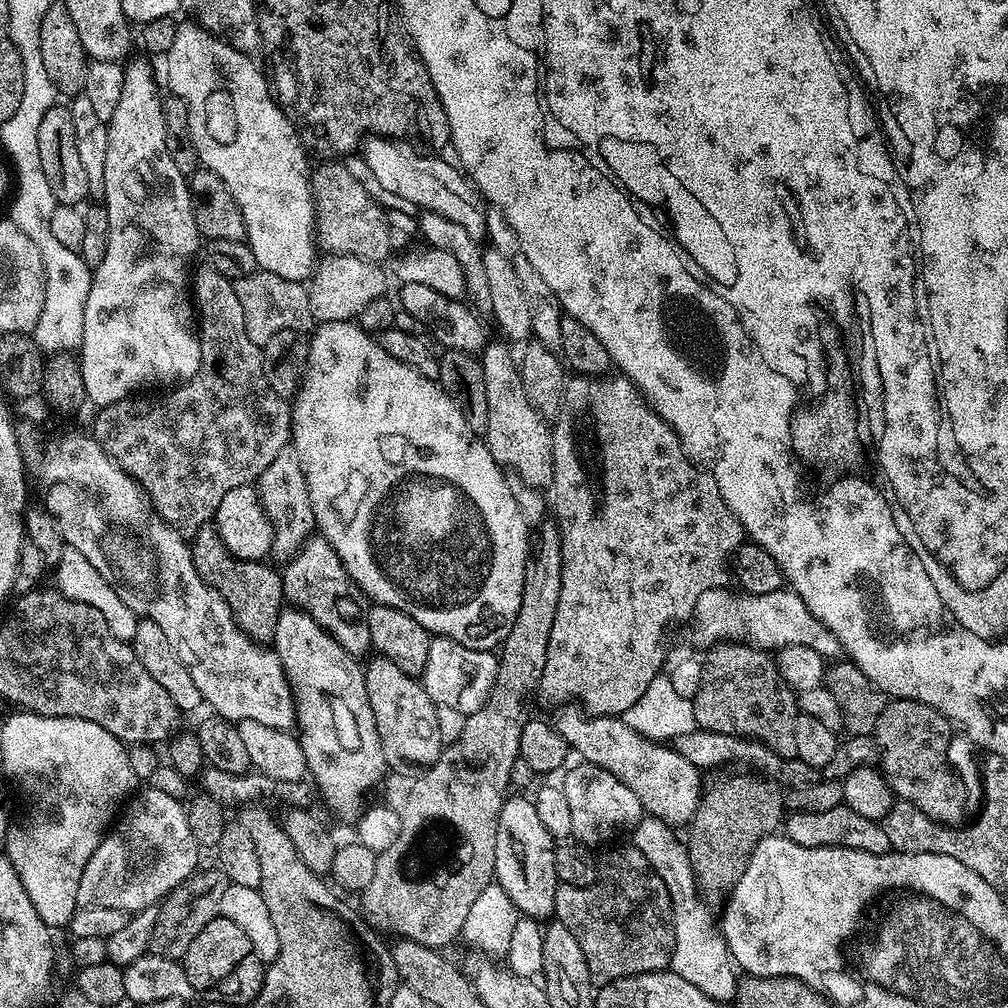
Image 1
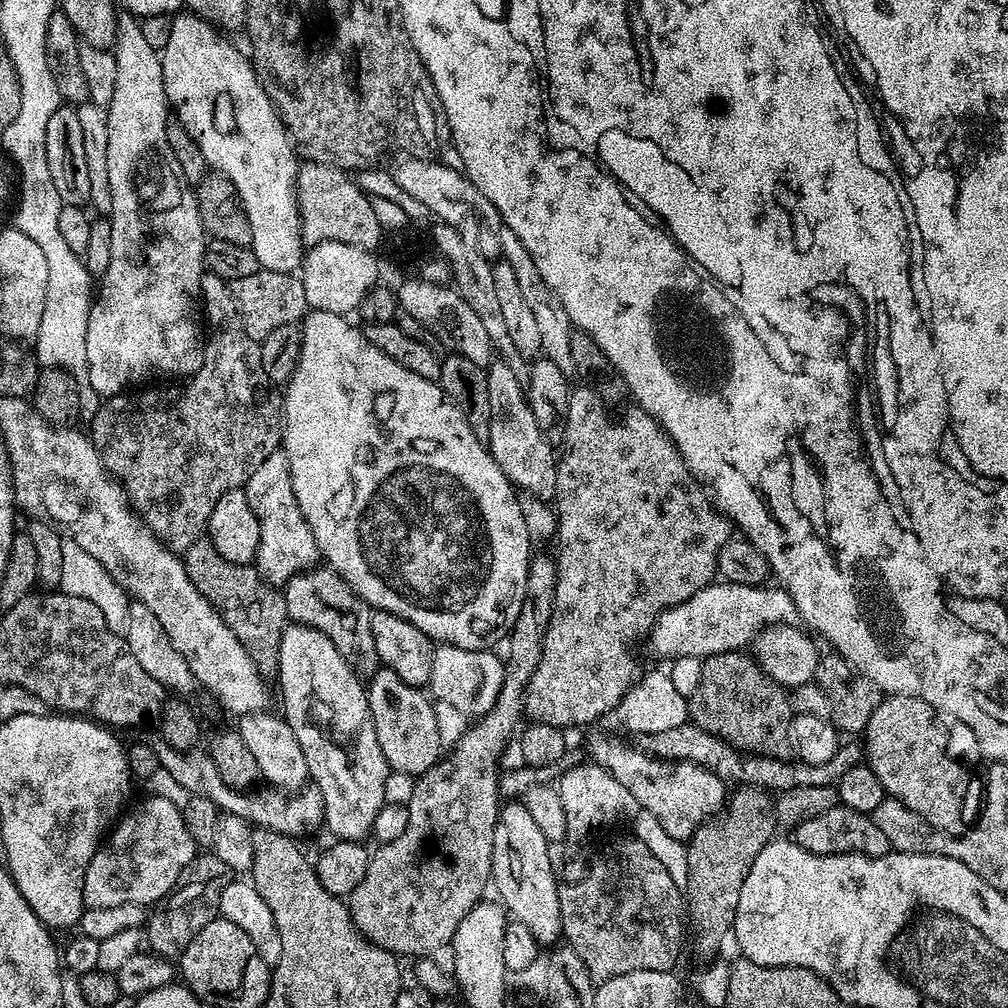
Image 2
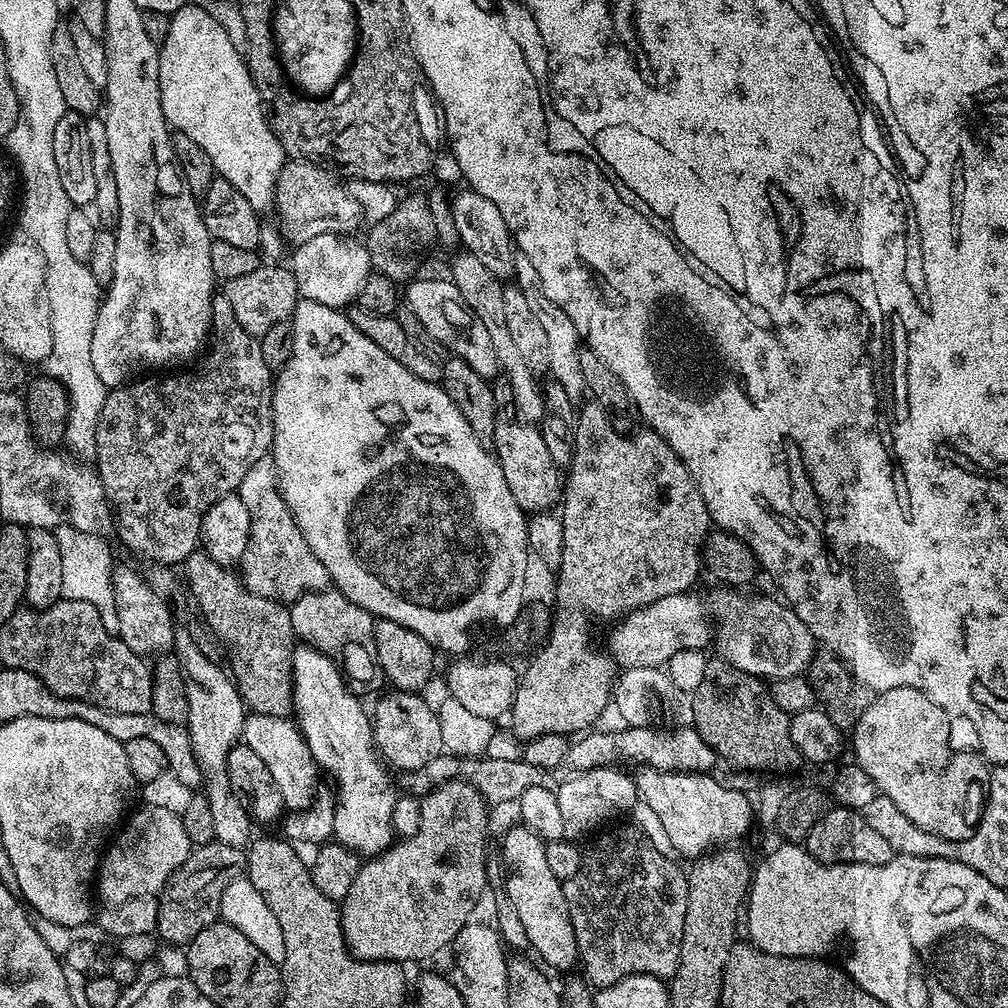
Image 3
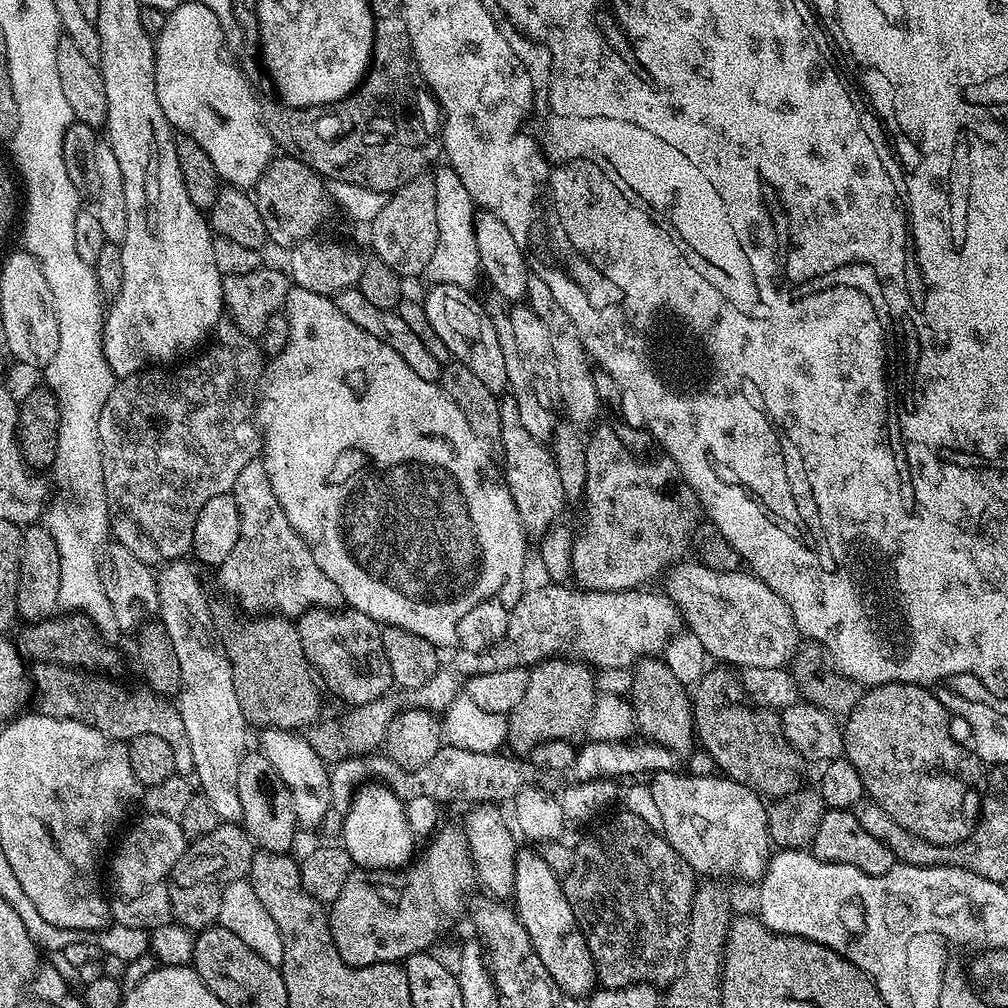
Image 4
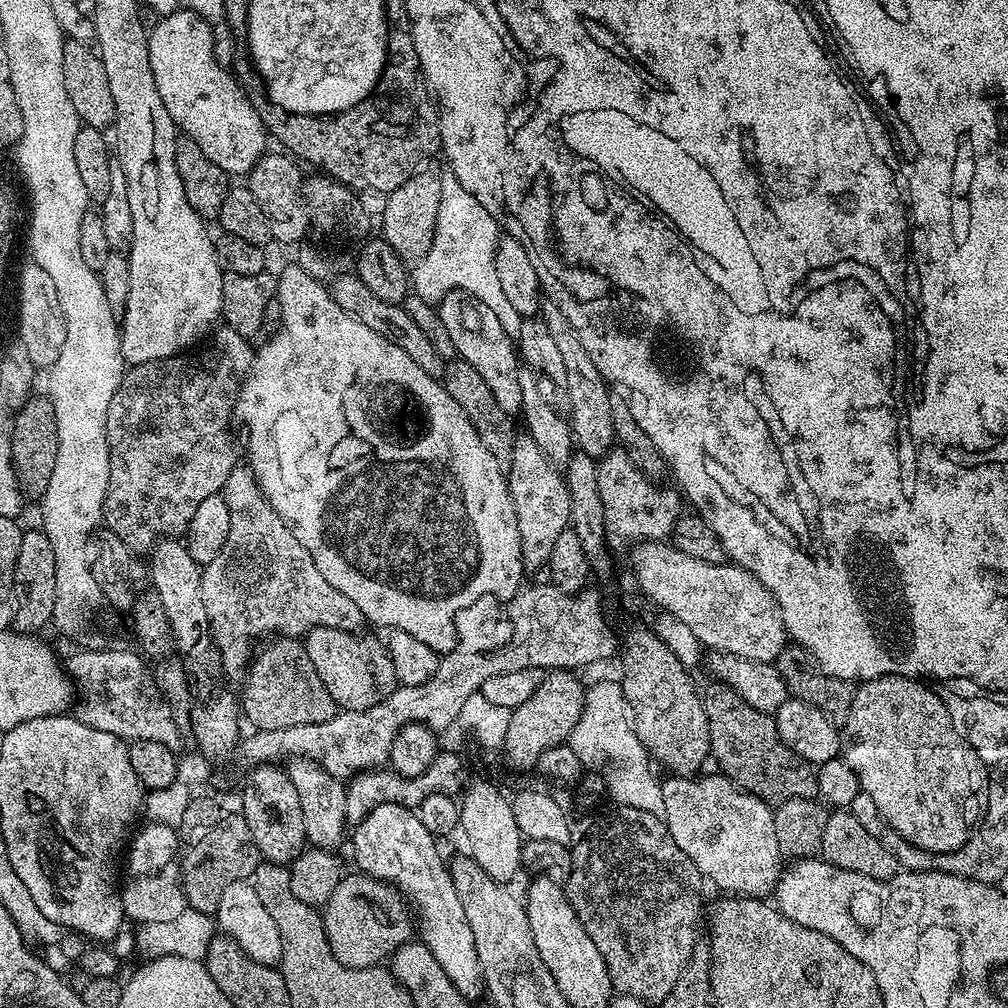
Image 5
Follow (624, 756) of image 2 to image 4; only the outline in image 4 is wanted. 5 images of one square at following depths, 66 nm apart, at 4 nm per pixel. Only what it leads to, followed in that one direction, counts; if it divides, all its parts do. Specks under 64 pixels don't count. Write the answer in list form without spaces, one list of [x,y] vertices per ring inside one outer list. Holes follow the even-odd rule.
[[[684,770],[658,772],[651,777],[650,787],[654,803],[662,813],[659,827],[662,835],[678,854],[704,878],[737,876],[740,880],[759,881],[768,868],[770,853],[774,845],[768,837],[768,809],[760,793],[742,786],[737,780],[730,780],[723,774],[693,776]]]

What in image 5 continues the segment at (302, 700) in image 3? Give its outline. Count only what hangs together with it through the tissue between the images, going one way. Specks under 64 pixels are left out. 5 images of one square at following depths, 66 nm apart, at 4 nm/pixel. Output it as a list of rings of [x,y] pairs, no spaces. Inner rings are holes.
[[[375,804],[366,815],[355,825],[357,827],[350,832],[350,844],[352,840],[352,856],[356,859],[355,867],[363,872],[366,876],[373,876],[376,880],[383,880],[385,884],[398,889],[410,901],[411,907],[414,909],[414,920],[418,925],[418,940],[430,950],[430,954],[434,954],[434,958],[438,958],[438,966],[442,966],[442,970],[446,970],[446,978],[450,978],[450,982],[454,982],[454,986],[458,990],[458,994],[462,994],[465,1000],[475,1002],[479,996],[485,995],[484,975],[480,969],[478,962],[478,950],[474,946],[474,934],[470,934],[470,922],[466,922],[466,913],[462,911],[462,902],[458,902],[458,890],[454,890],[454,882],[452,881],[452,873],[446,860],[440,857],[440,848],[437,837],[432,835],[430,830],[426,828],[420,821],[417,813],[413,809],[406,806],[398,806],[397,804]]]

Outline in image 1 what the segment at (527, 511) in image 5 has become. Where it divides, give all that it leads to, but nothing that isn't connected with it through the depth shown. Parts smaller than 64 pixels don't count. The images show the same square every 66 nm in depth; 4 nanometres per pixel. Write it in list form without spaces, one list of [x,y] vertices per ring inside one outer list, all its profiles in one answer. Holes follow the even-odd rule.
[[[503,339],[500,340],[493,344],[492,341],[485,343],[484,351],[478,356],[482,374],[486,378],[488,415],[482,439],[497,464],[516,472],[524,482],[530,482],[530,486],[544,490],[551,485],[554,474],[552,429],[549,421],[532,405],[530,398],[526,398],[517,353],[512,353],[507,348],[509,345]]]

